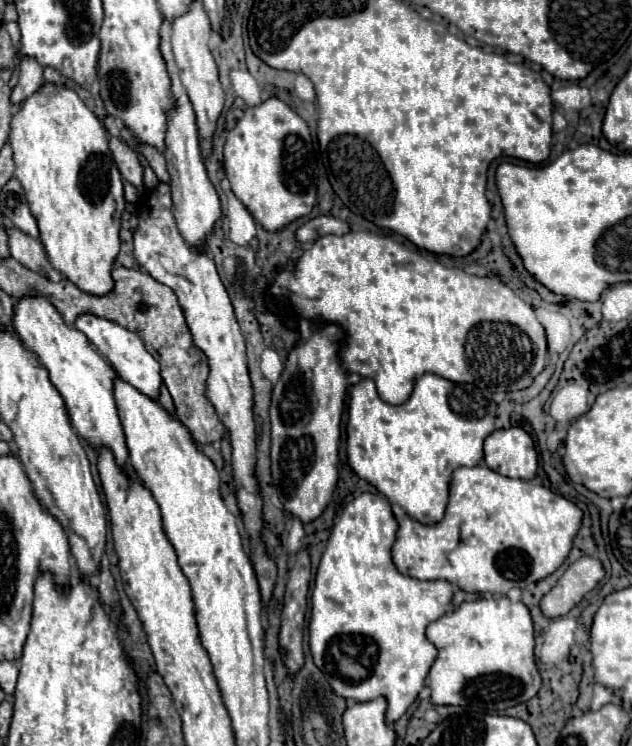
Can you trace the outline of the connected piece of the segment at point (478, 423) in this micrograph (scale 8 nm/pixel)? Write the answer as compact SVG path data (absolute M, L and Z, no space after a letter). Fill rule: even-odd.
M423 374L415 388L413 388L413 394L409 396L407 402L399 404L399 406L391 406L387 402L383 402L379 396L377 396L377 390L375 390L375 384L371 378L363 378L359 384L355 384L349 392L349 420L347 420L347 460L349 460L349 466L353 468L353 472L367 480L369 484L373 484L381 494L387 496L387 500L399 504L411 518L419 520L421 524L435 524L443 518L445 514L445 504L447 504L447 492L449 492L449 480L451 480L451 474L455 468L459 466L477 466L483 458L483 440L485 436L489 436L493 430L495 430L495 402L491 398L491 394L487 390L479 390L475 388L473 384L457 384L457 382L451 382L451 380L445 380L437 374Z

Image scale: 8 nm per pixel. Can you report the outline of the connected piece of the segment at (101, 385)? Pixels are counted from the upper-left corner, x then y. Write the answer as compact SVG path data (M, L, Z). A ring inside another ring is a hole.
M21 296L15 302L13 328L23 344L35 352L41 364L49 370L49 380L61 392L77 434L95 446L111 448L117 464L123 466L129 454L113 400L113 378L117 376L115 370L103 360L103 356L97 354L93 344L89 344L89 340L77 328L67 326L61 320L61 314L43 296Z

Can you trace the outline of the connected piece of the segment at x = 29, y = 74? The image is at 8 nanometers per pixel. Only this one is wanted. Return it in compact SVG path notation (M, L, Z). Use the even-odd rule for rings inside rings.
M21 58L21 74L19 74L19 82L13 88L11 94L11 102L15 106L19 106L25 98L29 98L33 92L37 92L37 88L41 88L43 84L43 68L41 64L37 64L37 60L33 58Z

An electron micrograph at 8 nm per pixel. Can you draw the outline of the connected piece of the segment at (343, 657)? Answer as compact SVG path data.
M365 492L345 506L341 518L331 530L327 548L317 568L309 620L311 656L315 666L327 678L331 690L337 696L355 702L369 702L379 696L387 698L387 724L397 722L425 686L427 672L437 656L435 646L425 638L425 626L445 614L453 596L451 584L447 580L423 582L397 572L391 560L395 532L397 520L387 500L379 494Z

